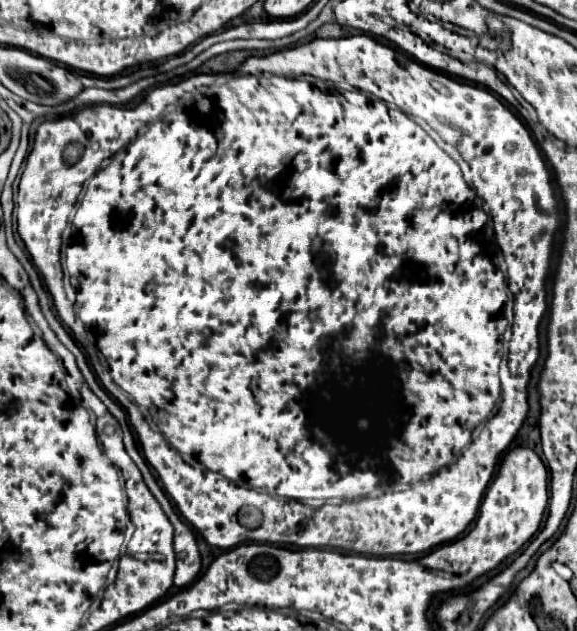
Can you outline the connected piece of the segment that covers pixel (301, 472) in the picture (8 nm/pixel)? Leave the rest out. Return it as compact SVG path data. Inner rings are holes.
M359 34L359 36L351 36L351 38L339 38L339 40L311 40L311 42L307 42L307 44L303 44L303 46L297 46L297 47L294 47L294 48L285 48L285 49L283 49L283 50L279 50L279 51L277 51L277 52L275 52L275 53L272 53L272 54L270 54L270 55L269 55L269 56L264 56L264 57L250 57L250 58L248 58L248 59L247 59L247 60L246 60L246 61L245 61L245 62L243 62L243 63L242 63L242 65L241 65L241 66L240 66L240 67L238 67L238 68L237 68L237 69L236 69L236 70L234 70L234 71L228 71L228 72L222 72L222 73L215 73L215 74L205 74L205 73L201 73L201 74L197 74L197 75L194 75L194 76L193 76L193 77L190 77L190 78L187 78L187 79L185 79L185 81L182 81L182 82L179 82L179 83L177 83L177 84L173 84L173 85L165 85L165 86L161 86L161 87L157 87L157 88L154 88L154 89L153 89L153 90L151 90L151 91L150 91L150 92L149 92L149 93L148 93L148 94L147 94L147 95L146 95L146 97L145 97L145 99L144 99L144 100L143 100L143 101L141 101L141 102L140 102L140 103L139 103L139 104L138 104L138 105L137 105L137 106L135 106L135 108L119 108L119 106L109 106L109 104L95 104L95 106L85 106L85 108L81 108L81 110L77 110L77 112L75 112L75 114L71 114L71 116L63 116L63 118L57 118L57 120L45 120L45 121L43 121L43 122L41 122L41 124L39 124L39 128L37 128L37 134L35 134L35 142L33 142L33 148L31 148L31 154L29 154L29 158L27 158L27 164L25 164L25 170L23 170L23 176L21 176L21 182L19 182L19 192L17 192L17 232L18 232L18 234L19 234L19 236L20 236L20 237L21 237L21 240L23 240L23 242L25 242L25 248L27 248L27 252L29 252L29 254L31 254L31 262L33 262L33 266L35 266L35 268L37 268L37 272L39 272L39 274L41 274L41 278L43 278L43 280L45 280L45 284L47 284L47 288L49 288L49 292L51 292L51 296L53 296L53 302L55 302L55 310L57 310L57 314L59 314L59 318L61 318L61 320L71 320L71 316L69 316L69 310L73 310L73 314L75 314L75 318L77 318L77 320L79 320L79 318L81 318L81 322L83 322L83 324L85 324L85 326L87 326L87 328L89 328L89 332L91 332L91 333L90 333L90 335L88 335L88 336L87 336L87 339L86 339L86 341L85 341L85 342L84 342L84 345L83 345L83 348L84 348L84 351L85 351L85 354L87 354L87 357L88 357L88 359L89 359L89 362L90 362L90 364L91 364L91 365L92 365L92 367L93 367L93 369L94 369L94 372L95 372L95 375L96 375L96 377L97 377L97 379L98 379L98 380L100 380L100 383L101 383L101 385L102 385L102 386L103 386L103 388L104 388L104 389L105 389L105 390L106 390L106 391L107 391L107 392L108 392L108 393L109 393L109 394L110 394L110 395L111 395L111 396L113 396L113 397L114 397L114 398L115 398L115 400L116 400L116 401L117 401L117 403L118 403L118 404L119 404L119 405L120 405L120 406L123 406L123 408L125 408L125 410L127 410L127 414L129 414L129 422L131 422L131 426L133 426L133 430L135 430L135 434L137 434L137 438L139 438L139 444L141 444L141 450L143 450L143 454L145 454L145 458L147 458L147 462L149 462L149 464L151 464L151 466L153 466L153 468L155 468L155 470L157 470L157 474L159 474L159 478L161 478L161 482L163 482L163 488L165 488L165 490L167 490L167 492L169 492L169 496L171 496L171 498L173 498L173 502L175 502L175 506L177 506L177 508L179 508L179 512L181 512L181 514L183 514L183 518L185 518L185 520L187 520L187 522L189 522L189 524L191 524L191 526L193 526L193 528L195 528L195 530L197 530L197 532L199 532L199 534L201 534L201 536L203 536L203 538L205 538L205 542L207 542L207 544L211 544L211 546L217 546L217 548L233 548L233 546L239 546L239 544L243 544L243 542L245 542L245 540L249 540L249 534L251 534L251 542L257 542L257 544L291 544L291 546L299 546L299 548L339 548L339 550L347 550L347 552L355 552L355 554L367 554L367 556L399 556L399 554L419 554L419 552L427 552L427 550L431 550L431 548L435 548L435 546L439 546L439 544L447 544L447 542L451 542L451 540L455 540L455 538L457 538L457 536L459 536L459 534L463 534L463 530L465 530L465 528L467 528L467 526L469 526L469 524L471 524L471 520L473 520L473 518L475 518L475 516L477 516L477 510L479 510L479 502L481 502L481 496L483 496L483 492L485 492L485 488L487 488L487 484L489 484L489 480L491 480L491 476L493 476L493 472L495 472L495 464L497 464L497 458L499 458L499 456L501 456L501 454L503 454L503 452L505 452L505 450L507 450L507 446L509 446L509 444L511 444L511 440L513 440L513 438L515 438L515 436L517 436L517 432L519 432L519 428L521 428L521 426L523 426L523 422L525 422L525 418L527 418L527 412L529 412L529 404L527 404L527 386L529 386L529 380L531 380L531 370L533 370L533 366L535 366L535 364L537 364L537 360L539 360L539 320L541 320L541 318L543 318L543 316L545 316L545 310L547 310L547 292L545 292L545 276L547 276L547 274L549 274L549 272L551 272L551 264L553 264L553 250L555 250L555 244L553 244L553 242L555 242L555 236L557 236L557 230L559 230L559 226L561 226L561 210L559 210L559 198L557 198L557 186L555 186L555 182L553 182L553 180L551 180L551 172L549 172L549 168L547 168L547 164L545 164L545 160L543 160L543 154L539 154L539 148L537 148L537 142L535 142L535 140L533 140L533 134L531 134L531 130L529 130L529 128L527 128L527 126L525 126L525 124L523 124L523 122L521 122L521 118L519 118L519 116L515 116L515 114L513 114L513 112L511 112L511 108L509 108L509 106L505 106L505 104L503 104L503 102L501 102L501 98L499 98L499 96L495 96L495 94L493 94L493 92L489 92L489 90L485 90L485 88L481 88L481 86L475 86L475 84L467 84L467 82L457 82L457 80L455 80L455 78L451 78L451 76L447 76L447 74L443 74L443 72L439 72L439 70L433 70L433 68L429 68L429 66L423 66L423 64L421 64L421 62L417 62L417 60L415 60L415 58L411 58L411 56L409 56L409 54L407 54L407 52L403 52L403 50L395 50L395 48L391 48L391 46L387 46L387 44L383 44L383 42L379 42L379 40L375 40L375 38L373 38L373 36L367 36L367 34ZM434 130L435 130L435 132L437 132L437 134L439 134L439 136L441 136L441 138L443 138L443 140L445 140L445 142L447 142L447 144L451 144L451 146L455 146L455 148L446 148L446 153L447 153L447 154L445 154L445 152L443 152L443 150L441 150L441 148L439 148L439 146L437 146L437 144L435 144L435 140L433 140L433 138L434 138ZM489 216L493 216L493 221L487 221L487 220L488 220L488 218L489 218ZM503 340L504 340L504 350L505 350L505 352L506 352L506 353L507 353L507 354L509 354L509 355L507 355L507 358L509 358L509 366L508 366L508 362L501 362L501 361L500 361L500 370L499 370L499 360L501 360L501 356L503 356ZM409 366L411 366L411 390L409 390L409 392L403 392L403 390L401 390L401 388L399 388L399 386L401 386L401 384L403 384L403 374L405 374L405 372L407 372L407 374L409 374ZM483 420L487 420L487 421L486 421L486 422L485 422L485 425L484 425L484 428L483 428L483 432L481 432L481 434L483 434L483 436L479 436L479 438L477 438L477 440L473 440L473 442L471 442L471 438L473 438L473 432L475 432L475 426L477 426L477 424L481 424L481 422L483 422ZM393 474L395 474L395 476L397 476L397 478L399 478L399 482L407 482L407 480L409 480L409 476L411 476L411 474L413 474L413 480L423 480L423 478L425 478L425 476L433 476L433 480L425 480L425 482L417 482L417 484L413 484L413 488L409 488L409 490L403 490L403 492L400 492L400 489L398 489L398 488L397 488L397 489L396 489L396 487L395 487L395 489L394 489L394 488L393 488L393 487L391 487L391 486L392 486L392 484L390 484L390 480L391 480L391 476L393 476ZM241 508L245 508L245 510L247 510L247 512L245 512L245 514L243 514L243 524L241 524L241 522L239 522L239 512L241 512Z

